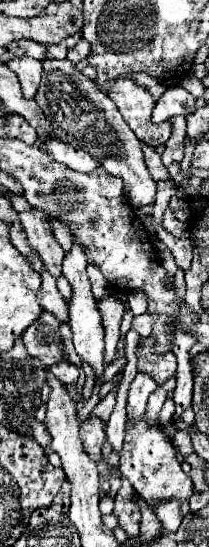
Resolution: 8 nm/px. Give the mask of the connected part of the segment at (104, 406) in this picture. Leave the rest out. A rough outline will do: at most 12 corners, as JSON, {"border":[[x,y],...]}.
{"border":[[117,387],[97,403],[91,415],[107,421],[117,397]]}

